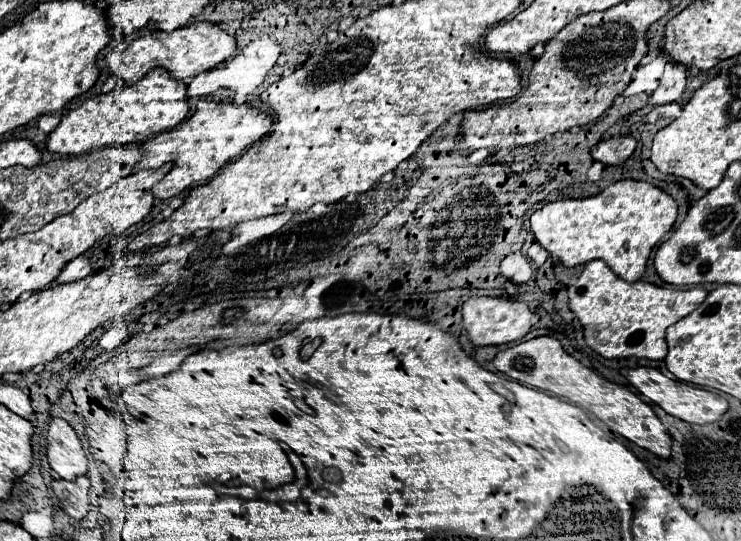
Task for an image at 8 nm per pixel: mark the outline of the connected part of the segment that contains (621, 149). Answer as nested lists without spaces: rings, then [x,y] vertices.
[[[613,136],[607,140],[601,140],[597,146],[593,146],[591,156],[597,162],[603,162],[607,166],[623,164],[635,150],[635,138],[631,136]]]

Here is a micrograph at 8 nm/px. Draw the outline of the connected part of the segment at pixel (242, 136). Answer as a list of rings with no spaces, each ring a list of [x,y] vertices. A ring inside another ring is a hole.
[[[201,100],[197,102],[195,114],[185,122],[181,122],[177,130],[163,132],[161,136],[143,144],[147,156],[143,156],[143,160],[135,166],[135,172],[143,168],[159,168],[167,162],[173,162],[173,170],[153,188],[153,194],[157,198],[173,198],[193,184],[207,182],[213,174],[217,174],[217,170],[223,164],[237,158],[253,142],[267,136],[271,132],[271,124],[273,124],[273,116],[269,112],[253,108],[245,102],[239,104],[239,102]]]

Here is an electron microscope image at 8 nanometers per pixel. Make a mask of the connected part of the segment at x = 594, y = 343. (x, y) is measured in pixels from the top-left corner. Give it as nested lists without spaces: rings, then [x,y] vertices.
[[[603,260],[589,262],[581,276],[567,288],[569,308],[579,318],[589,348],[605,358],[649,358],[663,360],[667,356],[665,330],[697,310],[707,292],[695,288],[663,288],[643,280],[621,280]]]

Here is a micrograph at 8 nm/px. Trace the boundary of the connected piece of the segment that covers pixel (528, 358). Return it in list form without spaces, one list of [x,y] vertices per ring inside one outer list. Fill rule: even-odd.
[[[539,336],[533,340],[521,342],[517,346],[511,346],[507,350],[501,350],[495,356],[493,364],[499,372],[509,376],[511,380],[517,380],[523,386],[533,386],[539,390],[553,392],[559,398],[565,398],[571,404],[595,414],[599,420],[603,420],[611,428],[611,432],[621,434],[623,438],[631,440],[633,444],[661,458],[671,458],[671,436],[667,434],[665,426],[655,416],[651,406],[647,406],[637,394],[633,394],[625,386],[613,384],[597,376],[593,370],[589,370],[579,360],[569,356],[559,344],[559,340],[555,340],[553,336]]]

